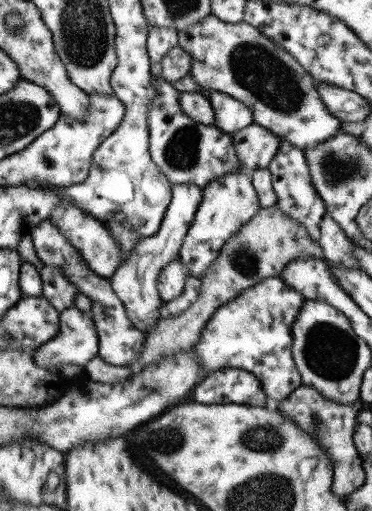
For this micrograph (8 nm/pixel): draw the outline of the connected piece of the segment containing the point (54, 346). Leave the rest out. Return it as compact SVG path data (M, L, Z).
M74 305L60 312L59 321L57 335L33 350L31 357L37 366L47 370L60 363L85 367L98 355L99 338L93 314Z

